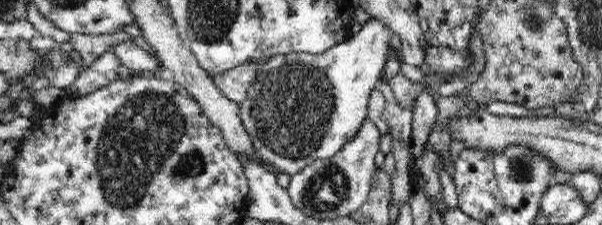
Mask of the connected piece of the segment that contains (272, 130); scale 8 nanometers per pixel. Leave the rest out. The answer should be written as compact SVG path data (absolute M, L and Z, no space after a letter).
M370 18L360 31L326 49L324 53L292 52L272 56L260 64L258 75L250 83L247 95L239 105L239 115L254 145L256 156L276 174L284 173L292 177L314 160L320 158L328 161L336 152L340 152L361 131L368 119L370 96L389 59L388 45L392 34L382 21Z

